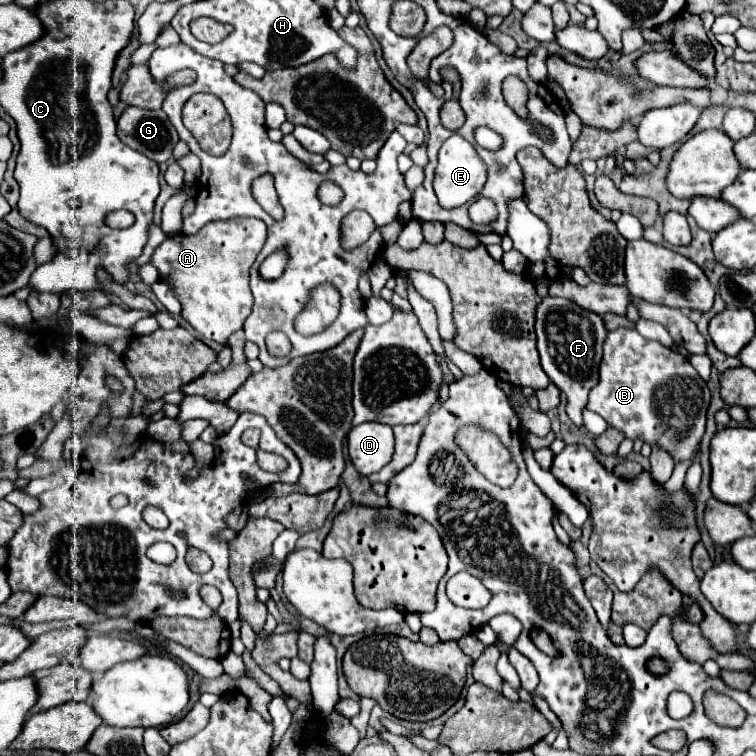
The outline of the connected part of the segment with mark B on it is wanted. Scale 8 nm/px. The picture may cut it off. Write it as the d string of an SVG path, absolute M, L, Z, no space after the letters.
M619 328L609 332L603 344L603 360L599 366L599 384L591 388L587 408L599 414L611 428L625 434L631 440L643 440L647 444L657 444L673 456L673 462L691 460L697 452L701 436L705 432L705 414L709 408L709 386L689 364L687 356L643 338L635 328Z

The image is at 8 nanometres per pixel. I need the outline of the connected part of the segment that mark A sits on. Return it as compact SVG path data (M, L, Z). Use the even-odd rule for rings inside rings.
M229 218L207 222L197 234L169 234L153 252L151 264L159 270L159 280L167 282L183 306L181 316L199 336L227 346L227 338L243 328L253 306L249 290L249 268L261 252L267 226L259 218Z

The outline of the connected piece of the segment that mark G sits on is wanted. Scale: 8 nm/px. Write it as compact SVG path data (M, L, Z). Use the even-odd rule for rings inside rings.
M129 106L119 122L117 136L133 150L145 154L157 164L171 158L179 136L163 110L141 110Z

